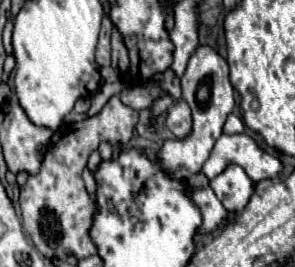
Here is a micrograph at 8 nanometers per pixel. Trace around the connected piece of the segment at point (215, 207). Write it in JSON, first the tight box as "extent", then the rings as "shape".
{"extent":[188,185,228,235],"shape":[[[206,185],[202,189],[196,189],[196,187],[190,187],[188,189],[188,195],[192,199],[192,203],[200,209],[202,213],[202,225],[196,229],[198,235],[204,235],[204,233],[214,233],[222,223],[224,219],[228,217],[228,211],[224,209],[224,205],[218,201],[218,197],[214,195],[212,187]]]}

